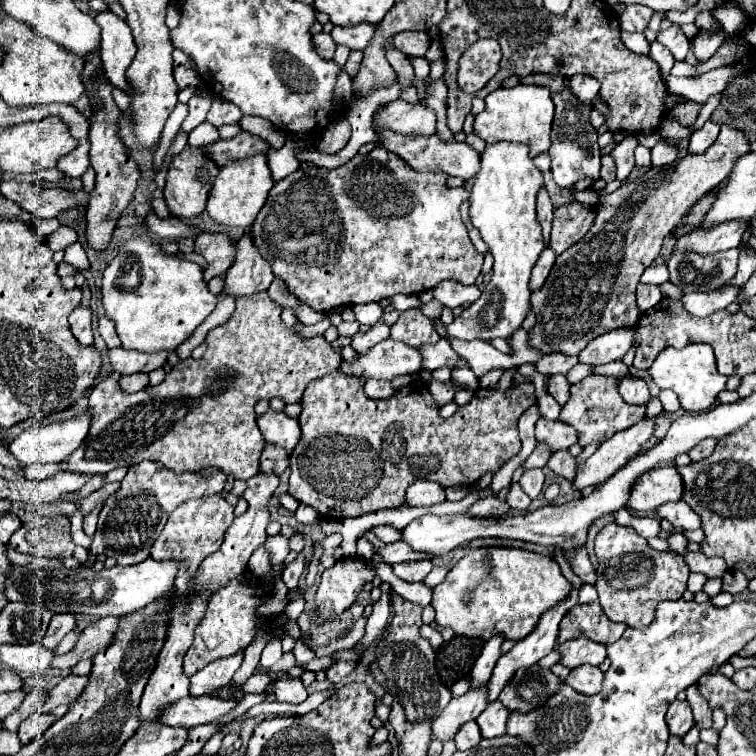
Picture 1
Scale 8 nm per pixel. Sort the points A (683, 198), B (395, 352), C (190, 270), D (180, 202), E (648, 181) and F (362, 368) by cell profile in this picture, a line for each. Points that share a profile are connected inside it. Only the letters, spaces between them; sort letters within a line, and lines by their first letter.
A E
B F
C
D

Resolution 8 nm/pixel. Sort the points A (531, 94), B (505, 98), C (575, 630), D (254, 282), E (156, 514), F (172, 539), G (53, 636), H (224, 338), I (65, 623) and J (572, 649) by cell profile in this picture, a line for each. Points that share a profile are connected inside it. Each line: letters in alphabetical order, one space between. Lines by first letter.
A B
C
D
E
F
G I
H
J

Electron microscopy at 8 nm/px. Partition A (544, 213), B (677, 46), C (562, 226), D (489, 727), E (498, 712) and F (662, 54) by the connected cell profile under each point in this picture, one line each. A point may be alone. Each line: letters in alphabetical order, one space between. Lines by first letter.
A
B
C
D E
F

